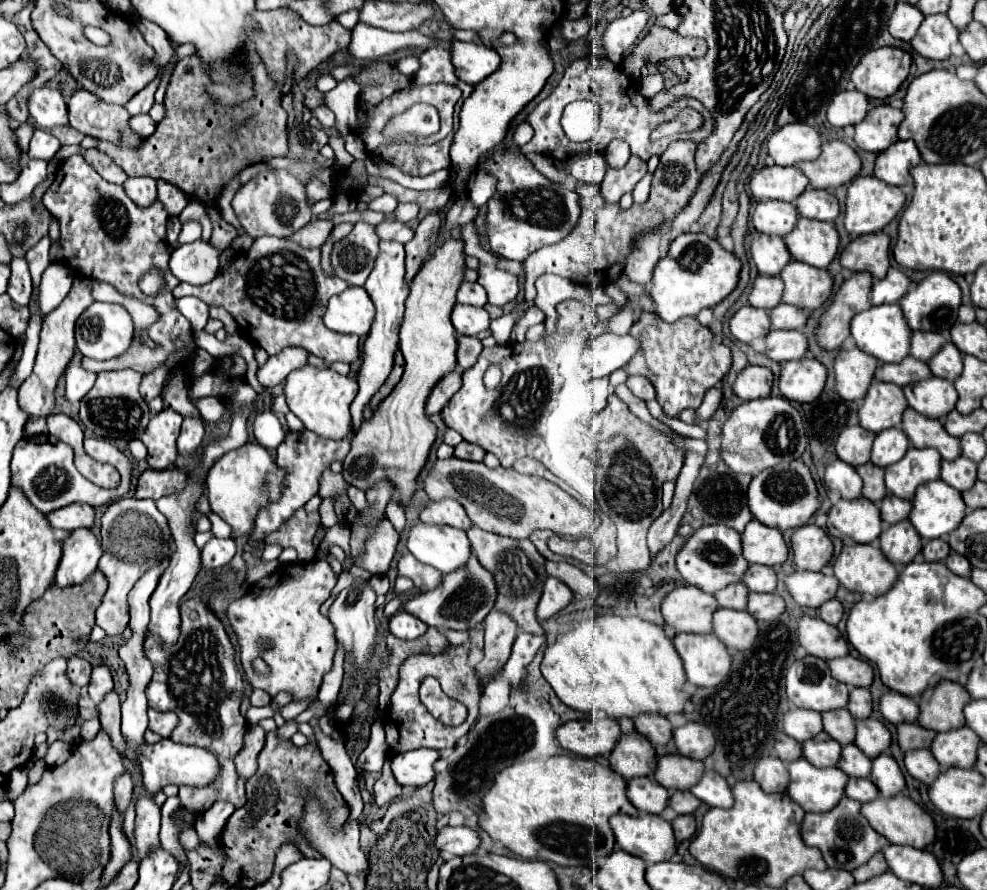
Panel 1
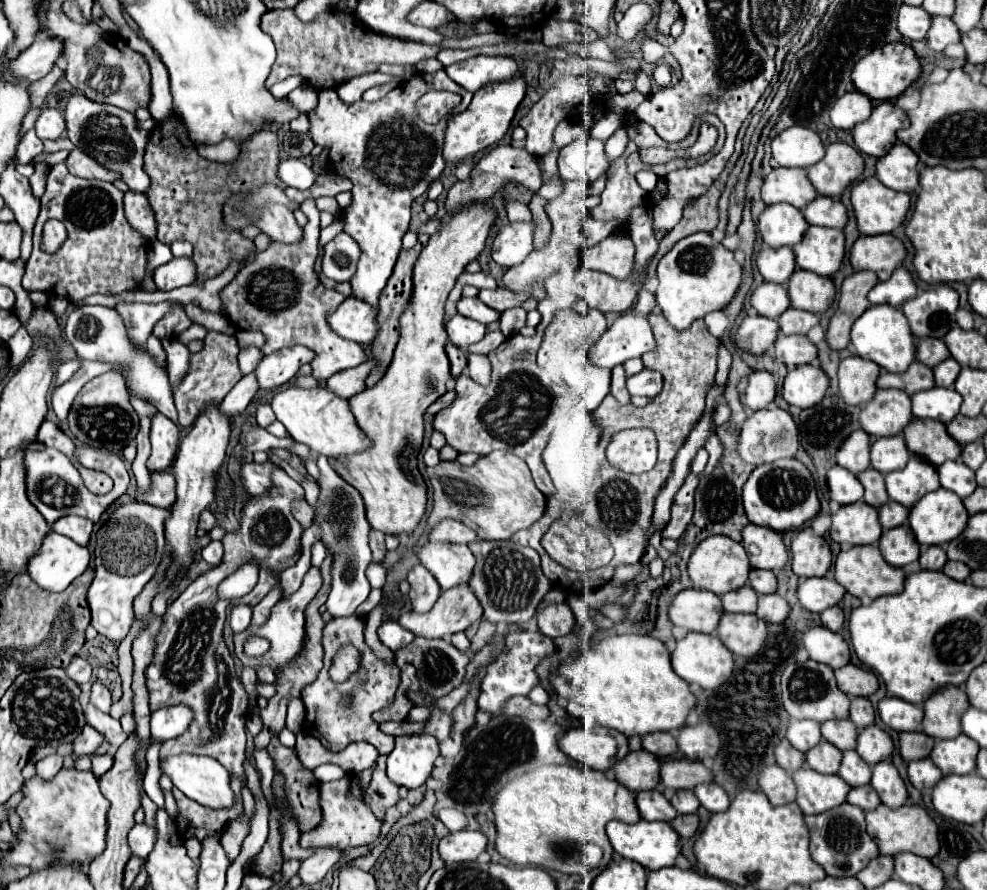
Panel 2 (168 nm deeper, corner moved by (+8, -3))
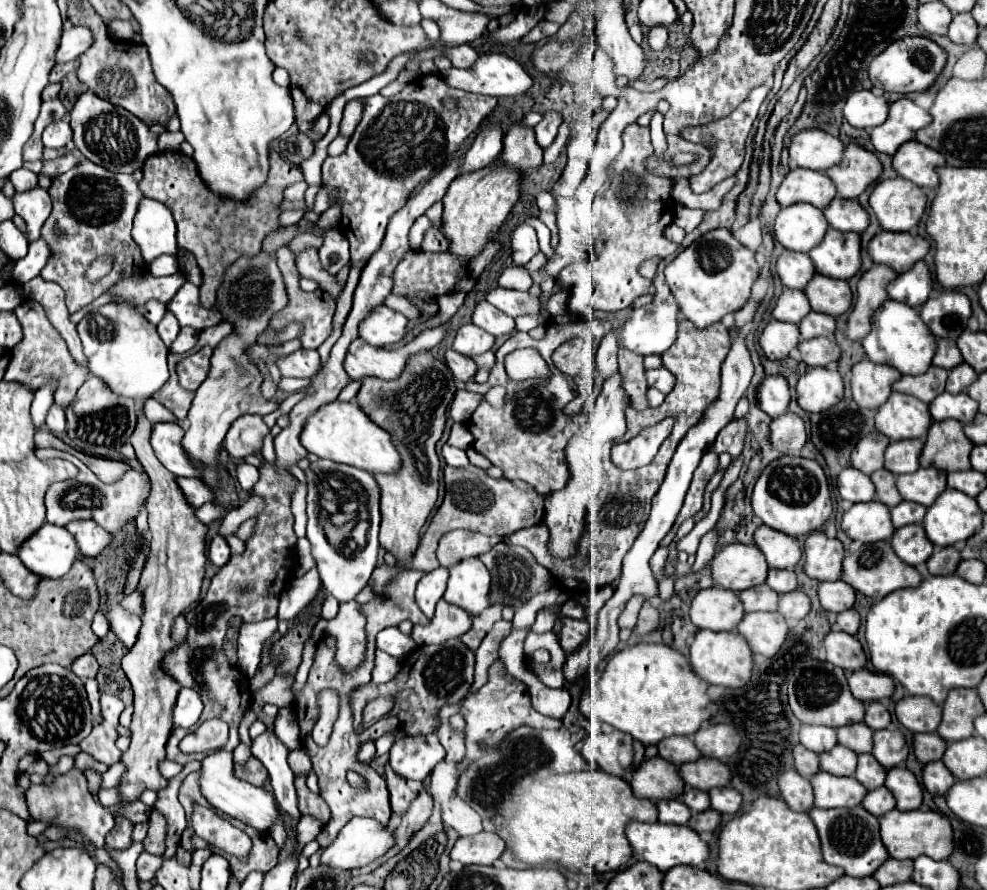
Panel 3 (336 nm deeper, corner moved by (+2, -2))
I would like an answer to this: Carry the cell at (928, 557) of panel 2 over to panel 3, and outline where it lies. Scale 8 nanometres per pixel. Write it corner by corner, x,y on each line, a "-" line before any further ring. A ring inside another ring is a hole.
944,546
944,548
936,548
934,550
934,554
926,562
926,566
928,566
930,574
946,576
946,574
954,574
956,572
958,562
960,562
960,552
954,546

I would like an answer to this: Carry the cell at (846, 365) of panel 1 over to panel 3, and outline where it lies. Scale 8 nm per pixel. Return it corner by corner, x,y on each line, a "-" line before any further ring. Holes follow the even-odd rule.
862,360
852,366
852,394
860,408
878,410
892,392
892,382
896,382
902,374
886,364
874,364
870,360

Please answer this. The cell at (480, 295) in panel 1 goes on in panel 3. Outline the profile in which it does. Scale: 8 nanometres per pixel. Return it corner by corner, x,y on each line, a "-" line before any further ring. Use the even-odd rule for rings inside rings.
486,300
476,304
472,322
494,336
506,336
514,330
514,318
510,318
508,314
502,314
502,310
490,306
490,302

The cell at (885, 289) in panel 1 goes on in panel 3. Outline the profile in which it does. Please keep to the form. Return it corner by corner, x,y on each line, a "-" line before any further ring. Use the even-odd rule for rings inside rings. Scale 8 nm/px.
916,262
912,270
900,274
886,288
888,298
904,302
912,308
922,306
922,302
926,302
930,290
932,290
932,276
930,276
930,270
924,262

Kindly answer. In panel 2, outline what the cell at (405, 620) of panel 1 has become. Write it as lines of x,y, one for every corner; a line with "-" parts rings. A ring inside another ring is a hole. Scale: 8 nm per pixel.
384,621
378,627
378,637
392,651
398,651
398,649
406,647
414,639
414,635
410,631
406,631
404,627
400,627
398,621

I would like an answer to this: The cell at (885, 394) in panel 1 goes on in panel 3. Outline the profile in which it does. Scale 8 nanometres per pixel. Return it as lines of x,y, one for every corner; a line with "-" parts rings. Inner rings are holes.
892,392
888,402
876,410
876,430
892,440
926,436
932,416
922,400

